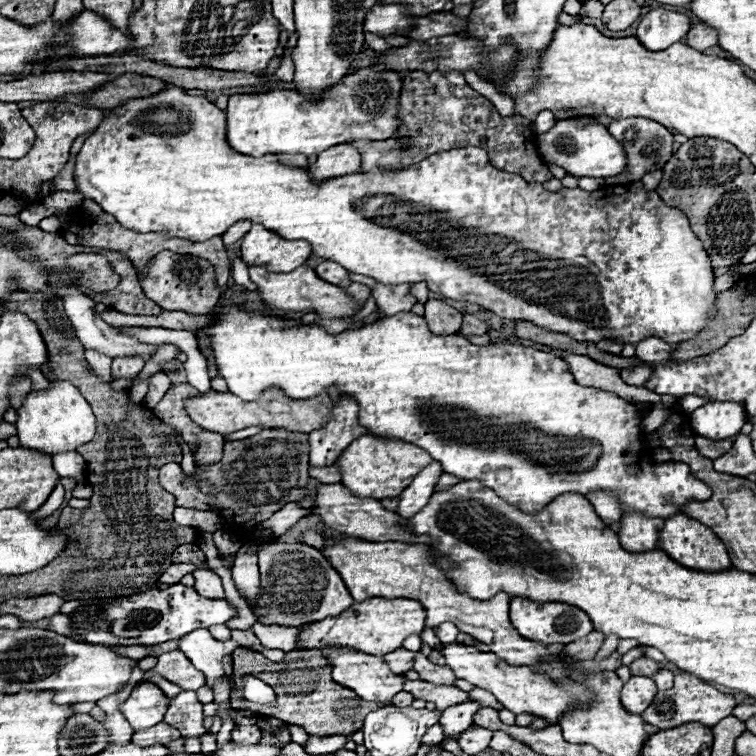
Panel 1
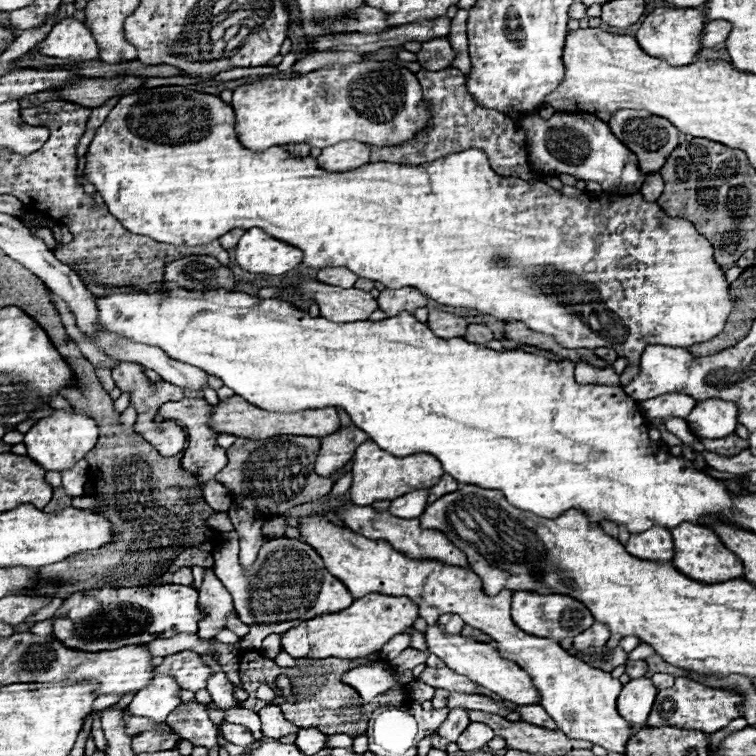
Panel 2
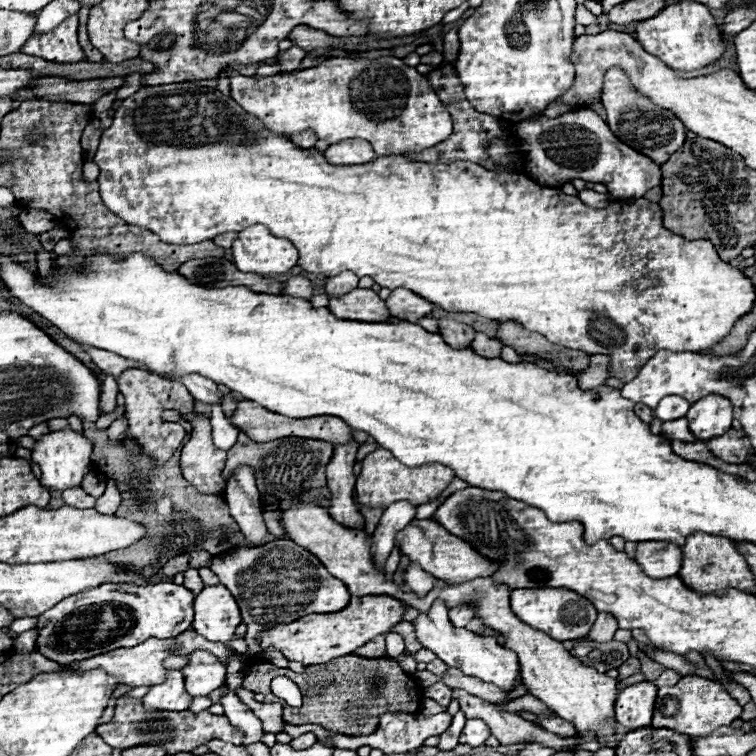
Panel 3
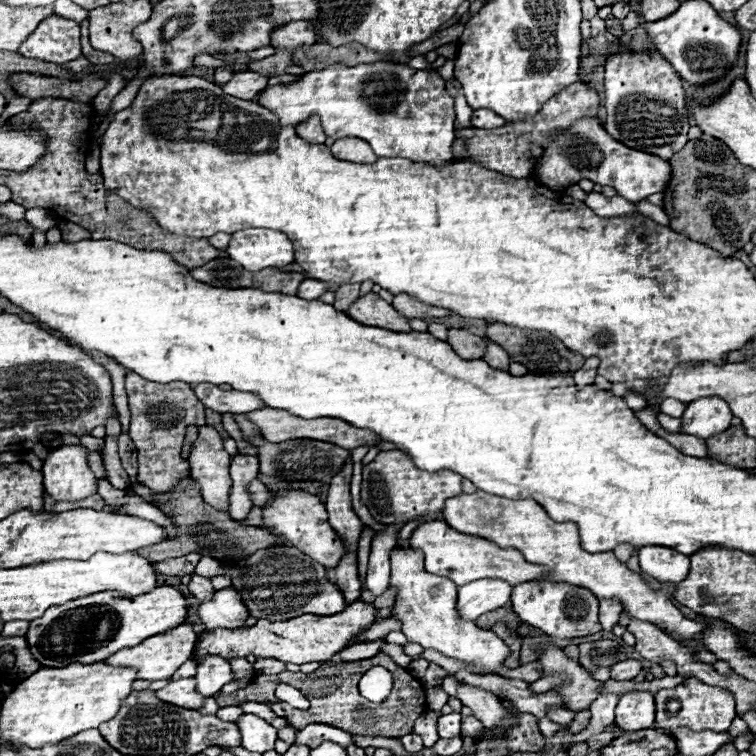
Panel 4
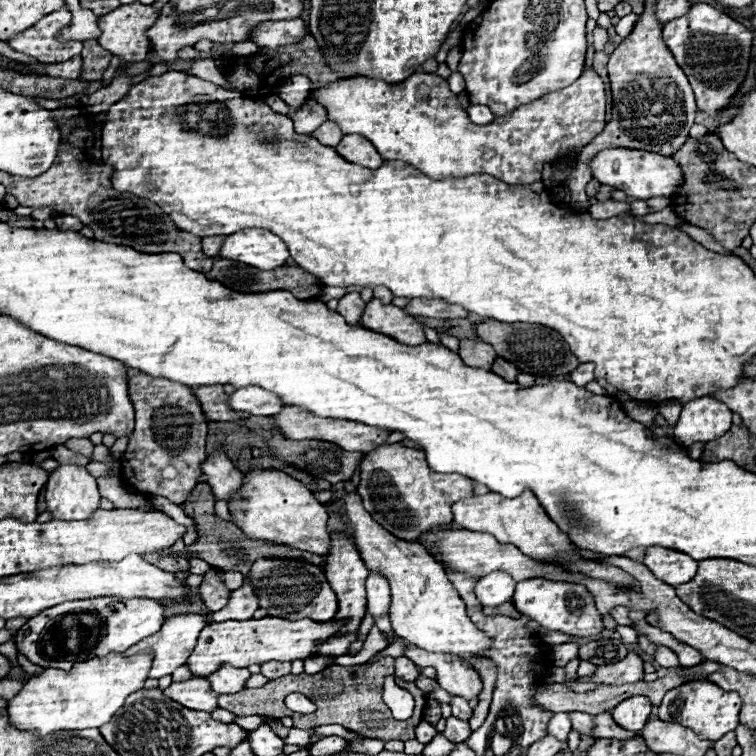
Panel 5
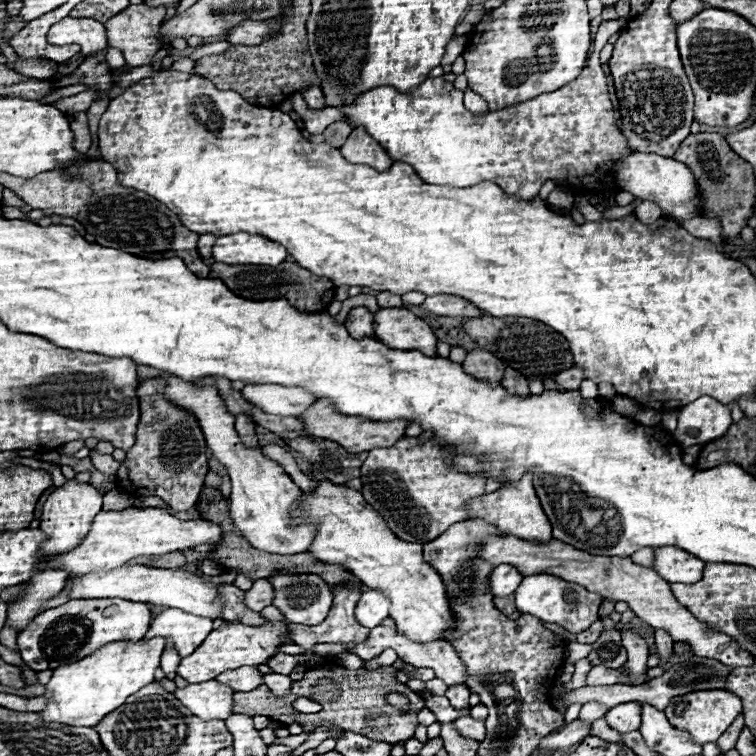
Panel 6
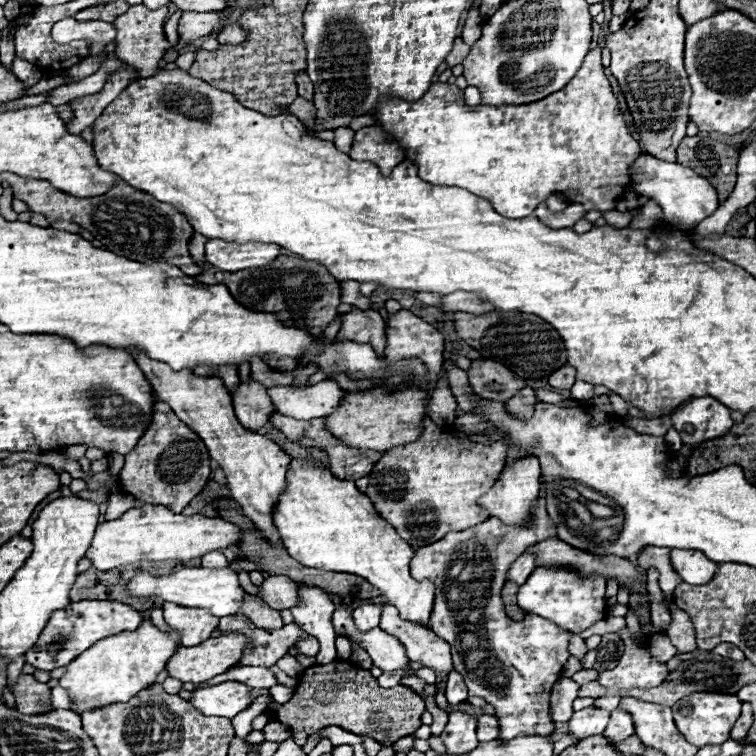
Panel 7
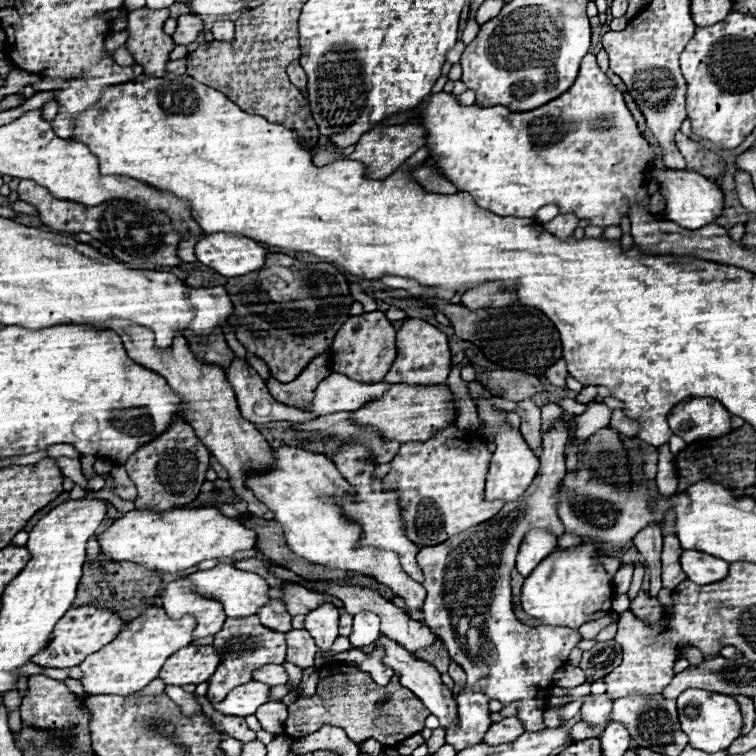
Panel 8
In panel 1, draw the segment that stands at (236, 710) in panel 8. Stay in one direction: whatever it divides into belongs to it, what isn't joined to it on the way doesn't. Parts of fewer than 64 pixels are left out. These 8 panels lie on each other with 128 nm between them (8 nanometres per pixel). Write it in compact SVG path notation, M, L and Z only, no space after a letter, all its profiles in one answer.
M152 682L140 684L132 690L130 698L120 704L120 712L134 732L158 724L164 718L164 710L168 710L168 698Z

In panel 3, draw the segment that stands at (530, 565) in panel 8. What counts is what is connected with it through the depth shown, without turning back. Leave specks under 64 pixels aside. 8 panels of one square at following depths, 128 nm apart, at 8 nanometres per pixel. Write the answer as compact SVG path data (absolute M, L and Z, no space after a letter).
M458 606L456 610L448 612L448 618L454 628L464 628L472 620L472 606Z

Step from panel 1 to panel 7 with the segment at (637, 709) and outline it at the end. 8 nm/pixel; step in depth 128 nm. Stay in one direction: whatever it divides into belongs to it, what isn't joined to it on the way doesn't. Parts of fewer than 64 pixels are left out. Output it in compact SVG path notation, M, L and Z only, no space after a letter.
M616 708L614 712L610 712L610 722L604 730L604 736L610 738L610 740L624 740L628 736L634 734L634 722L632 722L632 716L620 708Z

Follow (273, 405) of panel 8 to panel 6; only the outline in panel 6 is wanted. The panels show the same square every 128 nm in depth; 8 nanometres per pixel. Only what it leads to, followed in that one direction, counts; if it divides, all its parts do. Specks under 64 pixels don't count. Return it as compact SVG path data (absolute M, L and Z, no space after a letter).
M238 416L236 418L236 430L238 430L240 436L252 436L252 434L256 434L254 432L254 422L250 418L246 418L246 416Z

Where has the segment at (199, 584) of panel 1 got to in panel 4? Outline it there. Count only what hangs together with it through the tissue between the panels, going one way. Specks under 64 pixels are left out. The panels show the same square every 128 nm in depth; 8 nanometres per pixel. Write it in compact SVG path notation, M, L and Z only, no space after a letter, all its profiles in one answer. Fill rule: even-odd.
M232 588L216 590L214 598L200 602L198 606L200 620L204 624L204 632L212 632L218 628L242 628L248 612L244 610L244 602L240 602L240 594ZM228 658L228 662L230 662L230 666L232 666L232 672L234 672L234 680L238 682L238 680L244 680L244 678L250 678L252 674L254 674L254 668L252 668L252 664L246 660L246 658Z

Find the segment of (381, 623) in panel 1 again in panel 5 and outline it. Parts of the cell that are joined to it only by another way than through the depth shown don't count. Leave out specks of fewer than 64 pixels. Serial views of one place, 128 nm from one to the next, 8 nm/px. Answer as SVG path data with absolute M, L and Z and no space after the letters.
M266 616L260 620L244 620L244 622L220 622L208 624L196 642L194 652L188 658L188 666L194 676L208 676L218 670L222 664L230 664L236 668L248 668L250 664L264 664L270 660L292 662L292 660L306 660L314 654L314 650L328 642L336 632L344 626L340 622L314 622L310 618L302 620L284 620L276 616Z

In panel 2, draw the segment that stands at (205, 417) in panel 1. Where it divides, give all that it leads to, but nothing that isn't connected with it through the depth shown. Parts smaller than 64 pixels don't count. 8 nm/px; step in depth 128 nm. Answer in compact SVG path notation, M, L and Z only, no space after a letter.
M232 396L228 400L218 402L212 406L208 426L218 432L218 434L234 434L242 438L252 438L252 440L264 440L276 434L294 434L294 436L328 436L340 428L340 420L336 410L330 408L318 408L318 410L302 410L302 412L292 412L292 414L282 414L282 412L268 412L258 406L252 406L250 402L244 402L240 396Z

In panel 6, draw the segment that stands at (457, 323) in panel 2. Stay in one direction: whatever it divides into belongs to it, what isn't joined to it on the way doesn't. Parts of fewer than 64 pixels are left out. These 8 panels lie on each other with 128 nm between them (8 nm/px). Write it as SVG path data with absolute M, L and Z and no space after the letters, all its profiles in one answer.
M474 348L466 354L464 362L464 372L466 374L472 374L476 378L484 378L492 384L498 384L502 380L502 374L504 374L504 364L488 350L482 350L482 348Z

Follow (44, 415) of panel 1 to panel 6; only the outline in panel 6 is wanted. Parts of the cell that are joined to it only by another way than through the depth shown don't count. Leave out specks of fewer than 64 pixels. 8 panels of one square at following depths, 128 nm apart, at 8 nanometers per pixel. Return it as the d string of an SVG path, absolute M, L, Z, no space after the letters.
M72 478L72 480L66 480L66 484L62 488L56 488L48 496L42 516L40 516L40 528L46 532L46 542L42 546L44 556L64 554L64 550L76 548L80 544L80 538L84 538L84 534L88 532L92 518L100 510L102 510L102 494L94 486Z

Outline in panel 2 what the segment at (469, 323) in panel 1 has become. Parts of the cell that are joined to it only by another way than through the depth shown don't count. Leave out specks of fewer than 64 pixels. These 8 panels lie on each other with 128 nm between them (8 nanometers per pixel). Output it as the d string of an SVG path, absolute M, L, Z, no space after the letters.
M468 324L468 330L466 330L464 338L466 338L468 342L474 342L474 344L482 344L482 346L484 346L488 340L494 338L494 334L492 334L492 330L490 330L488 326L484 326L484 324Z

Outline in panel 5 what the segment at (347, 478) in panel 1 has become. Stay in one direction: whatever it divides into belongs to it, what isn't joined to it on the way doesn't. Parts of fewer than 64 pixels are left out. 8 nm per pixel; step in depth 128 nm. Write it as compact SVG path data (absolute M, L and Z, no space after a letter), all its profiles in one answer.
M400 444L380 446L368 452L362 458L360 470L360 486L356 492L360 494L364 508L378 524L402 540L418 540L420 534L450 524L452 502L474 496L472 480L460 474L432 474L420 450Z

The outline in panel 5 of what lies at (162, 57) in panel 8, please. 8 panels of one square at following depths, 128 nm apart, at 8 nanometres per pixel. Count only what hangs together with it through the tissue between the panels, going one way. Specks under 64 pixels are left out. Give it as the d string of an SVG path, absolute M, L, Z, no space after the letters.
M140 2L118 6L116 10L98 18L98 44L126 62L142 62L150 50L144 30L156 22L158 12L160 10Z

